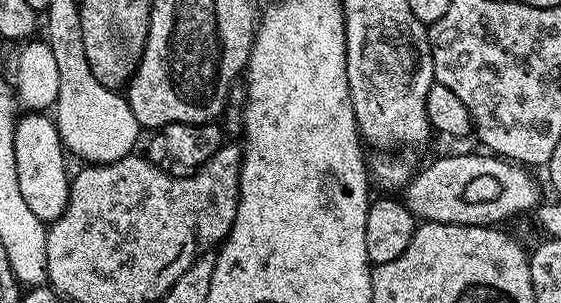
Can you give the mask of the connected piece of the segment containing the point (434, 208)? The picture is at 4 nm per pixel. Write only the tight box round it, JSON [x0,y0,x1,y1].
[403,154,541,226]

